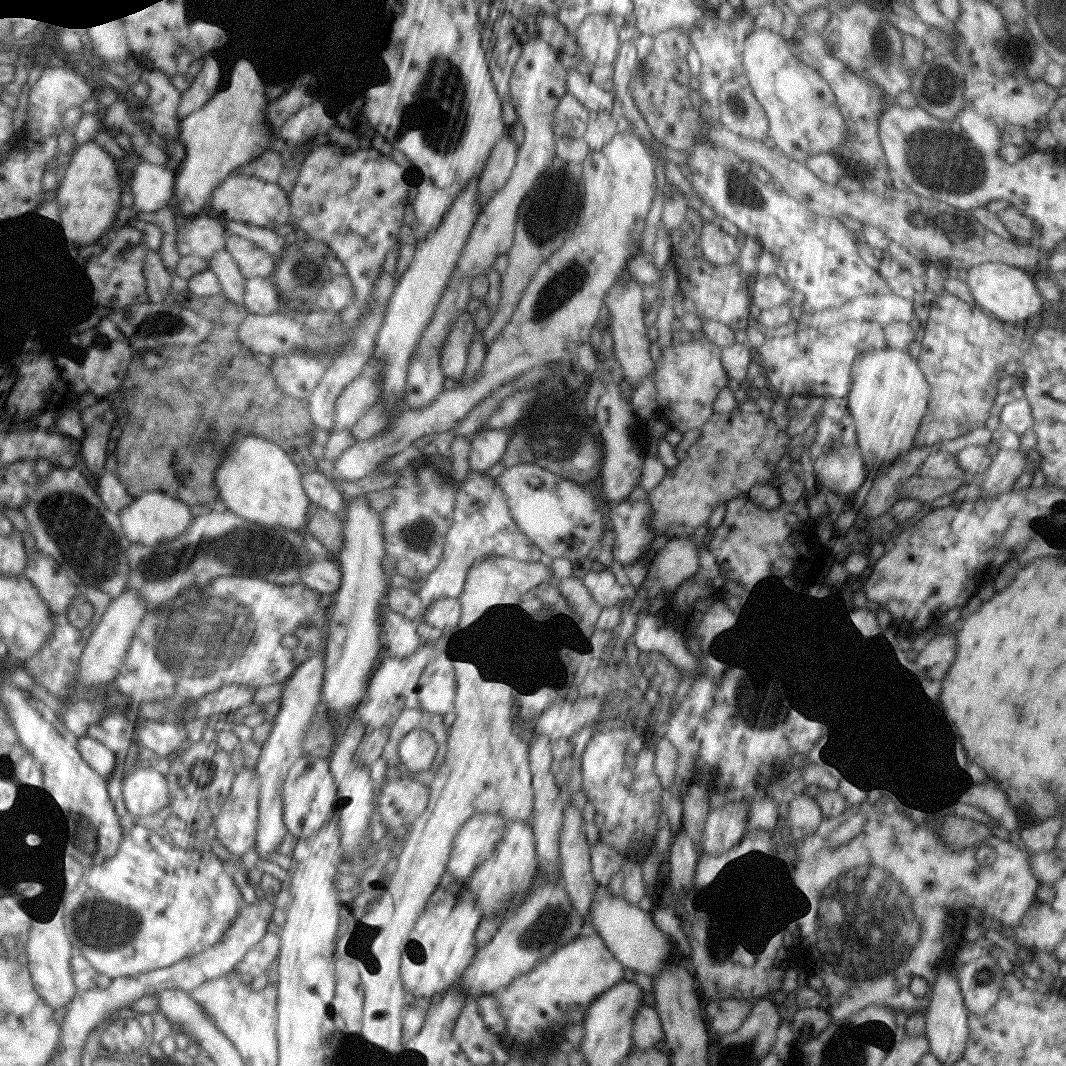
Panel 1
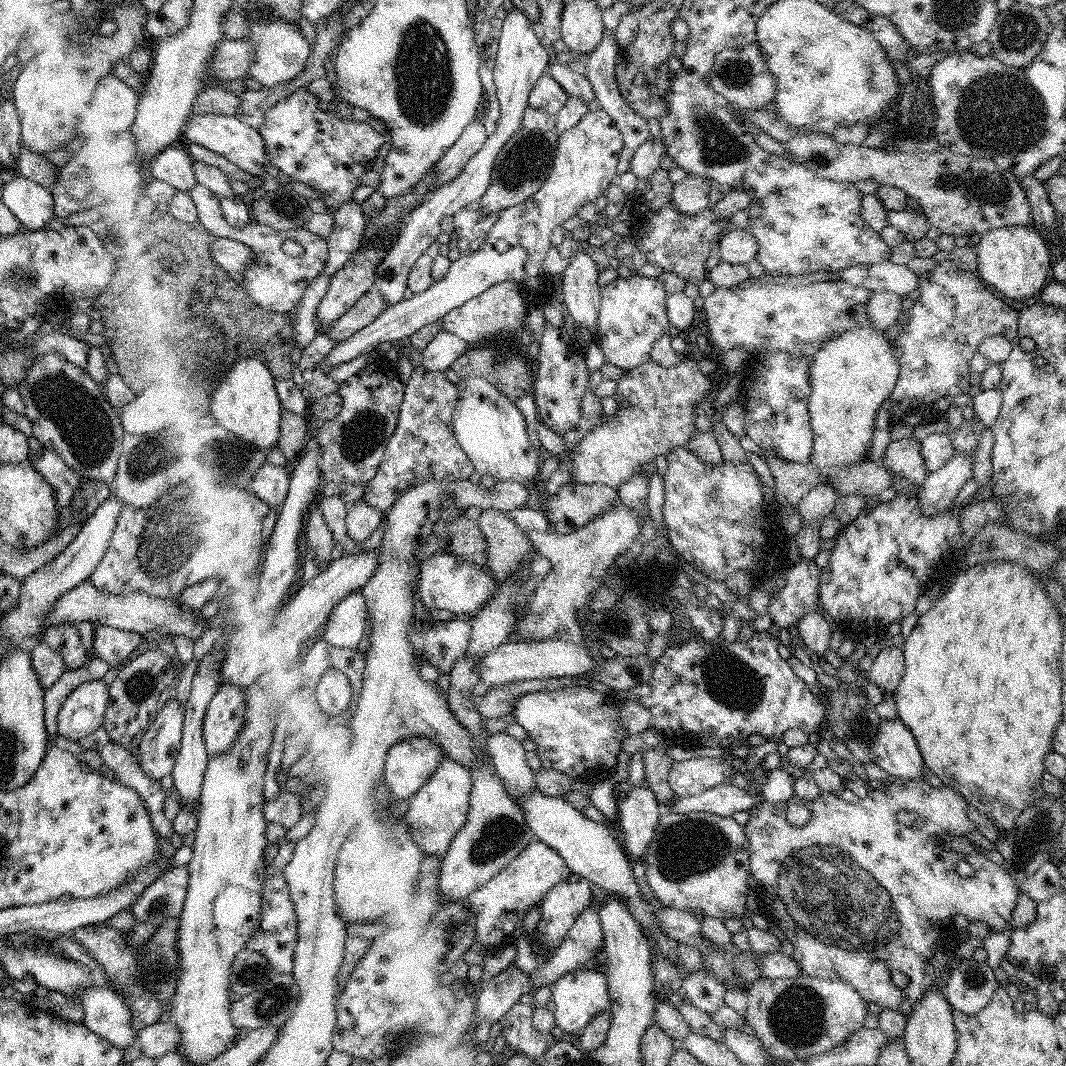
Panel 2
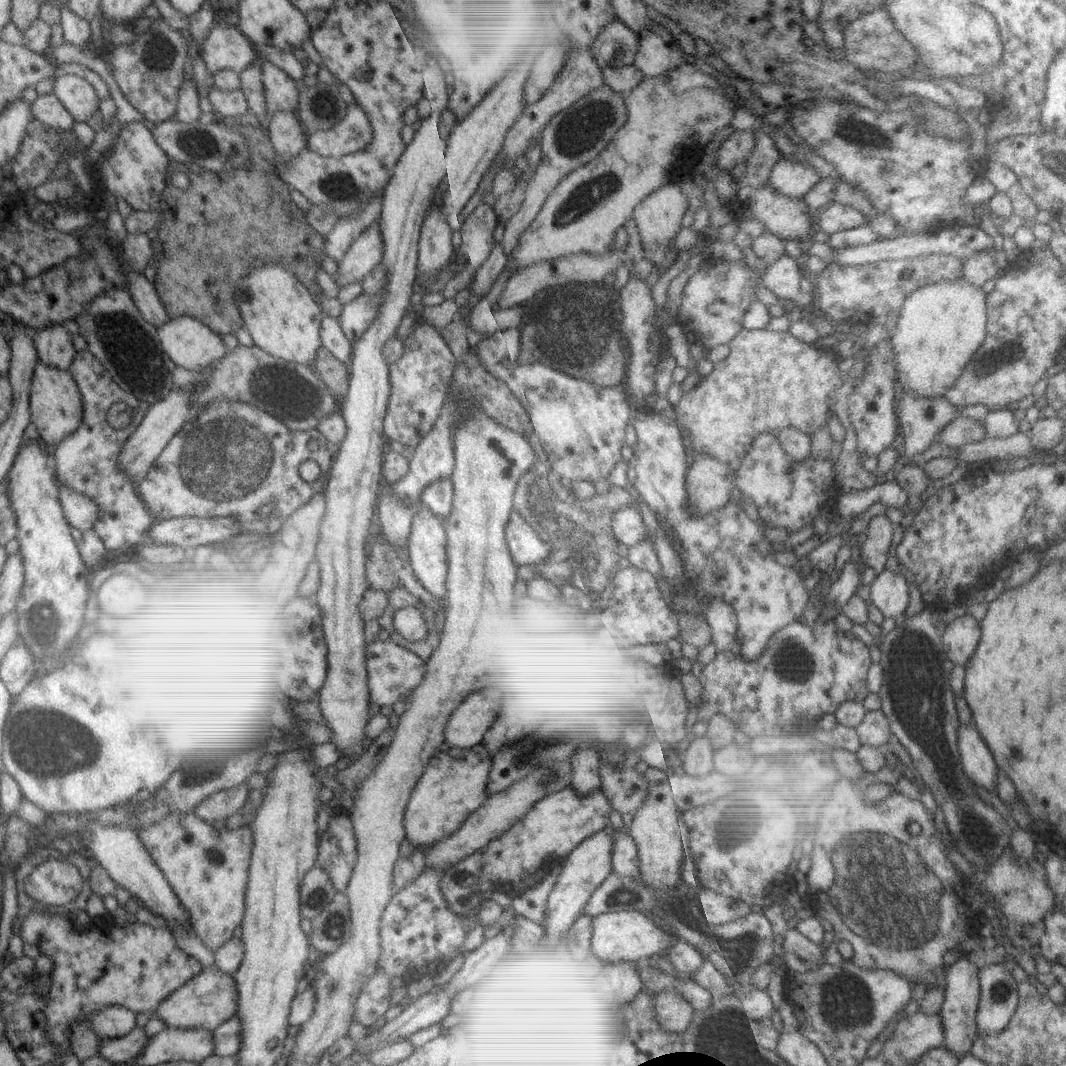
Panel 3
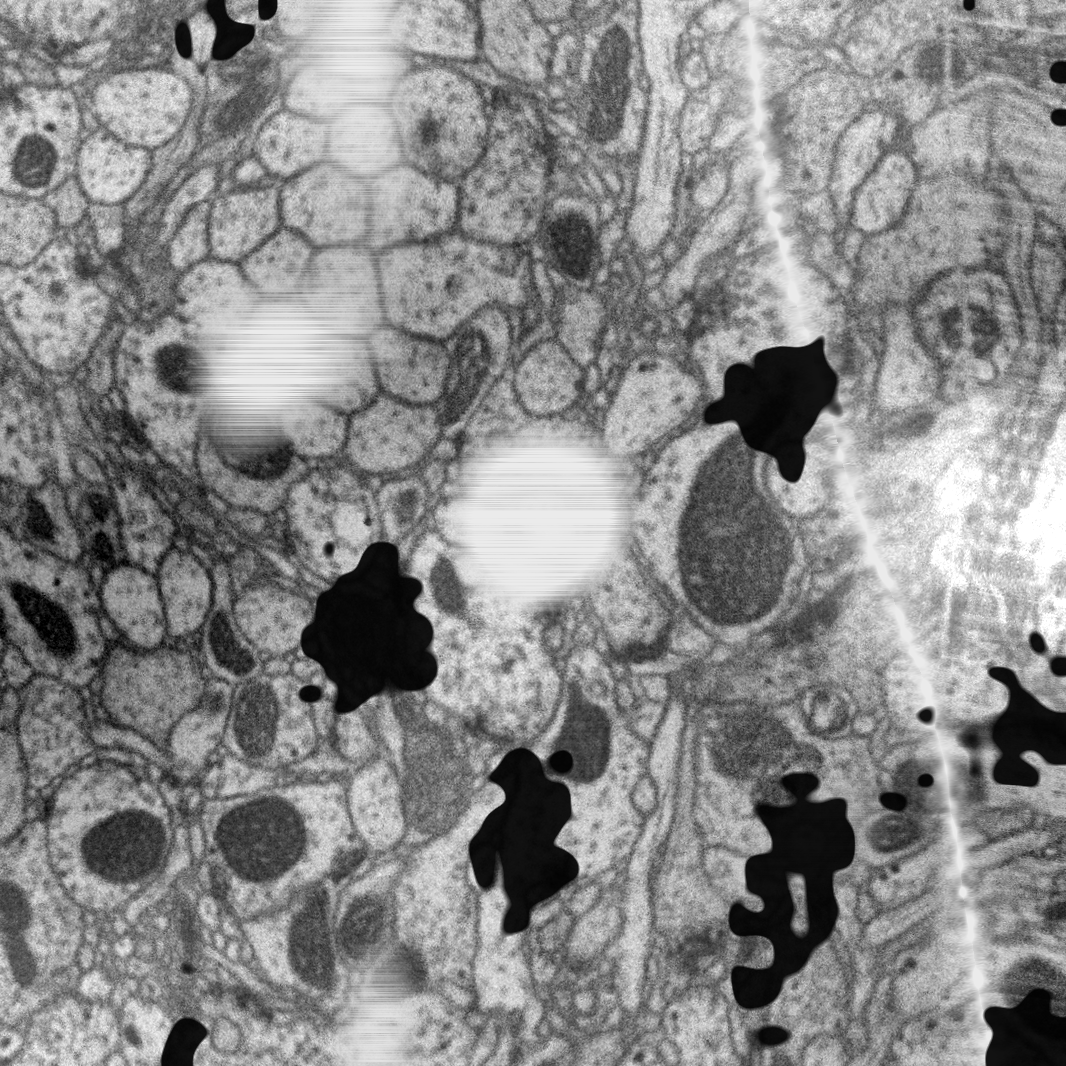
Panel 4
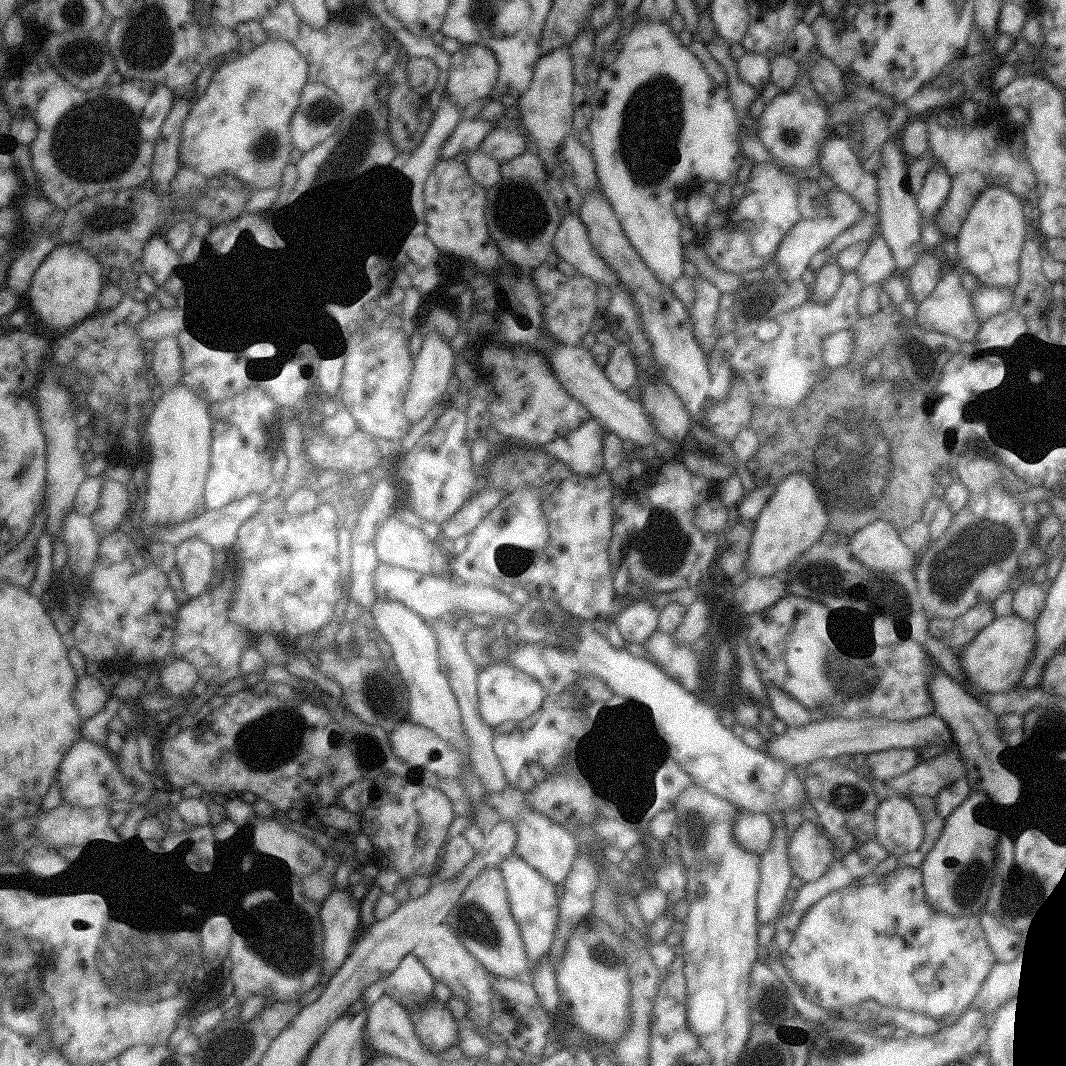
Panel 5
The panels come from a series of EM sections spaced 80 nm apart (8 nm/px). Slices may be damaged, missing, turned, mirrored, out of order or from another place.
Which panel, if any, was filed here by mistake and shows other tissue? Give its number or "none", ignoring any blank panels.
4

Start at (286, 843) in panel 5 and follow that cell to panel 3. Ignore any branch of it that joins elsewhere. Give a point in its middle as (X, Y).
(733, 760)

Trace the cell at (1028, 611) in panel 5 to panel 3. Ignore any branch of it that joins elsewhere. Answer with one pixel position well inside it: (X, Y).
(54, 348)

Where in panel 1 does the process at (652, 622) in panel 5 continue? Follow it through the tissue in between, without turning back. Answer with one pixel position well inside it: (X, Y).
(444, 614)

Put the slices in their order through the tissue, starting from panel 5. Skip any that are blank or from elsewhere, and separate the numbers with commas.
5, 2, 1, 3

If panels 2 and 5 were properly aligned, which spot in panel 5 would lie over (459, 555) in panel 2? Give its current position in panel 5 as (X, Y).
(514, 666)

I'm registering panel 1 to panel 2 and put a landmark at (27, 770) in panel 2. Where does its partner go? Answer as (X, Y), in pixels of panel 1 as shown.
(114, 849)

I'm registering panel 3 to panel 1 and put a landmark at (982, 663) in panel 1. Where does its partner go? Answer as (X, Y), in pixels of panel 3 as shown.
(1006, 654)

